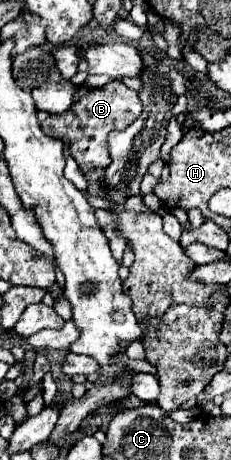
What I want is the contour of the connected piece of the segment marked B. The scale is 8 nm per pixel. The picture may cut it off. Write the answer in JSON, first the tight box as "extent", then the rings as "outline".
{"extent":[42,81,142,171],"outline":[[[110,81],[104,87],[88,89],[86,95],[80,97],[66,113],[48,117],[42,121],[42,129],[52,137],[68,137],[72,145],[72,157],[80,165],[82,171],[92,169],[104,169],[110,163],[108,155],[108,133],[118,129],[122,131],[128,127],[128,123],[134,123],[134,119],[142,113],[142,101],[138,91],[128,89],[122,81]]]}

